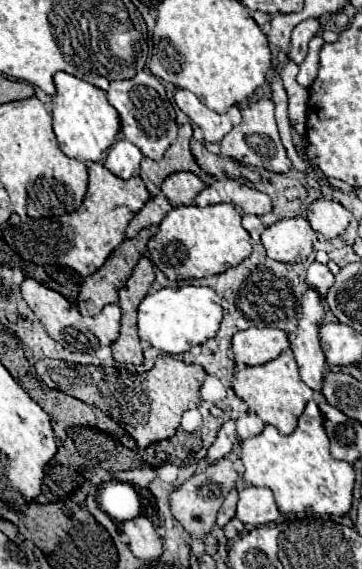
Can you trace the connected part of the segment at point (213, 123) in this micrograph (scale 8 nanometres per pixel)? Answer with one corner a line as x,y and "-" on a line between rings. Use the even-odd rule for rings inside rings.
182,87
174,89
174,101
202,129
206,141
220,141
242,119
236,105
220,115
220,113
208,109
194,93
190,93
188,89
182,89

